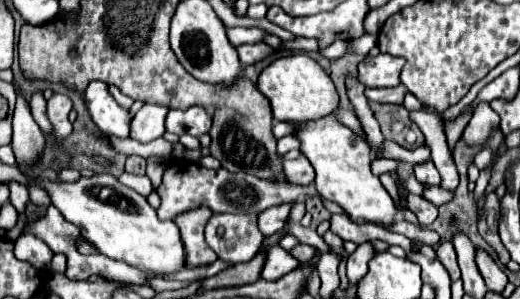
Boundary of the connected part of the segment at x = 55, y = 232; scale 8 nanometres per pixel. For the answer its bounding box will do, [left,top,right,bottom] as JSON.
[23,205,79,259]

